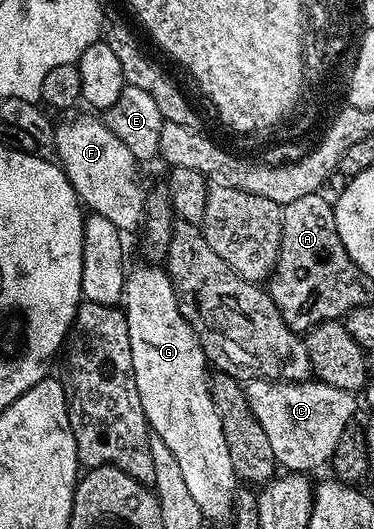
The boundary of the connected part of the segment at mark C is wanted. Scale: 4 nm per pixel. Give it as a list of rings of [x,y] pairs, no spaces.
[[[251,380],[244,385],[245,397],[259,422],[278,465],[293,474],[309,474],[320,464],[328,465],[339,434],[354,423],[358,397],[354,393],[320,382],[290,384],[287,380]]]

